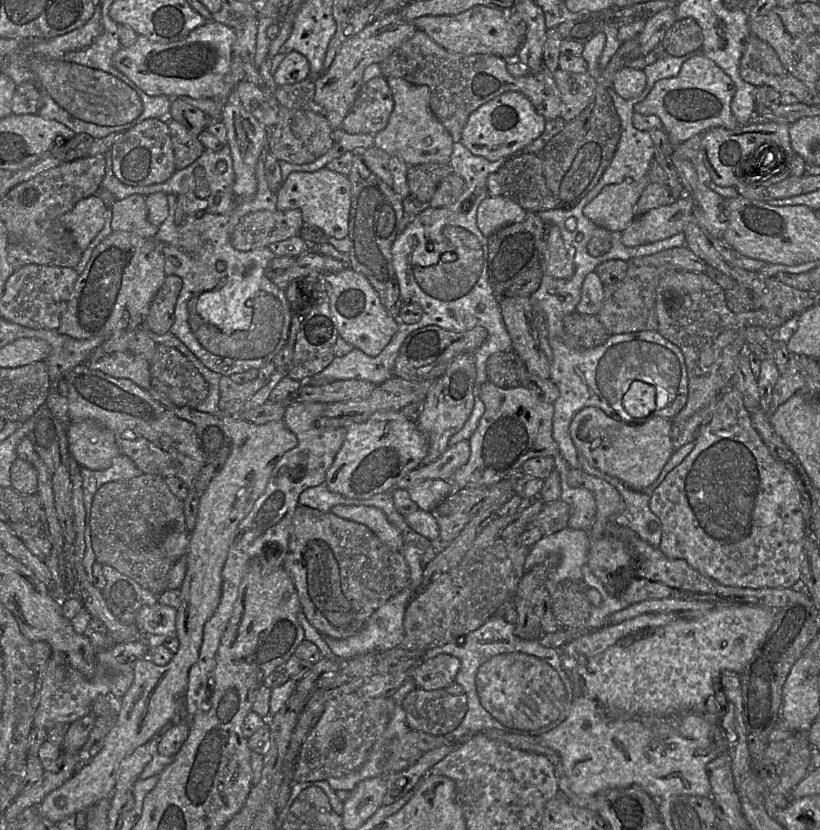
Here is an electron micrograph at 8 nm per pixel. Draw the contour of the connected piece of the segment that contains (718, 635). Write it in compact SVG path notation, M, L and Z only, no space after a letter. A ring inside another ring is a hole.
M717 603L699 617L678 619L667 625L628 635L585 663L566 668L571 680L572 702L565 719L553 729L525 732L503 727L503 731L535 735L556 751L562 761L570 789L578 795L595 796L601 791L638 785L656 800L673 795L711 797L706 765L727 752L720 714L728 712L721 677L724 671L741 674L774 622L774 611L752 604Z

